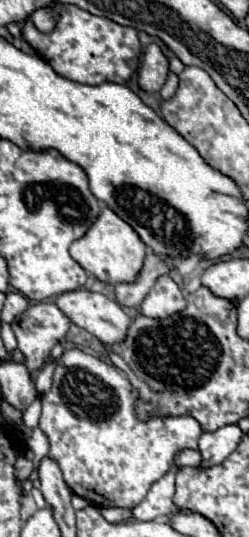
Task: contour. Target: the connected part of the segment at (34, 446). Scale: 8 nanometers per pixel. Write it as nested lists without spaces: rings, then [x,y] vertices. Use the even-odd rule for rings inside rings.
[[[37,427],[33,430],[30,439],[27,442],[28,447],[32,450],[34,454],[33,459],[33,471],[30,475],[30,480],[34,481],[38,479],[38,466],[43,457],[48,453],[49,445],[46,436],[42,430]]]

